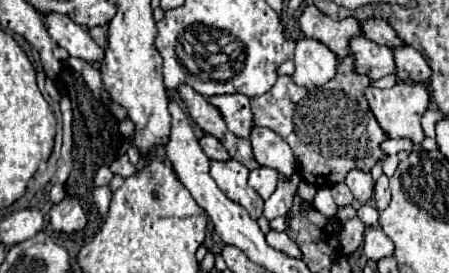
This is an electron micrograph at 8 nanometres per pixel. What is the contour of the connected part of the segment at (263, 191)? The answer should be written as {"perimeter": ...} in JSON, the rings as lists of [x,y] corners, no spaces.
{"perimeter":[[[258,167],[254,171],[250,171],[250,179],[248,179],[248,185],[252,189],[256,189],[256,193],[262,197],[262,199],[268,199],[276,185],[278,185],[278,173],[270,167]]]}

